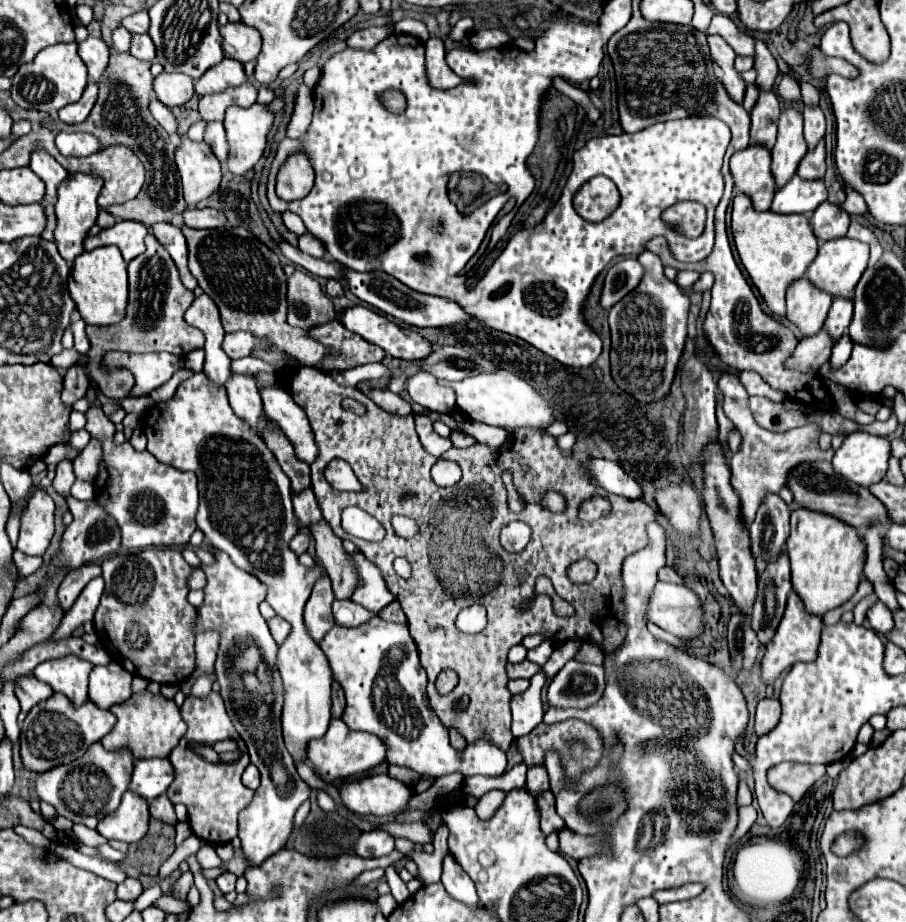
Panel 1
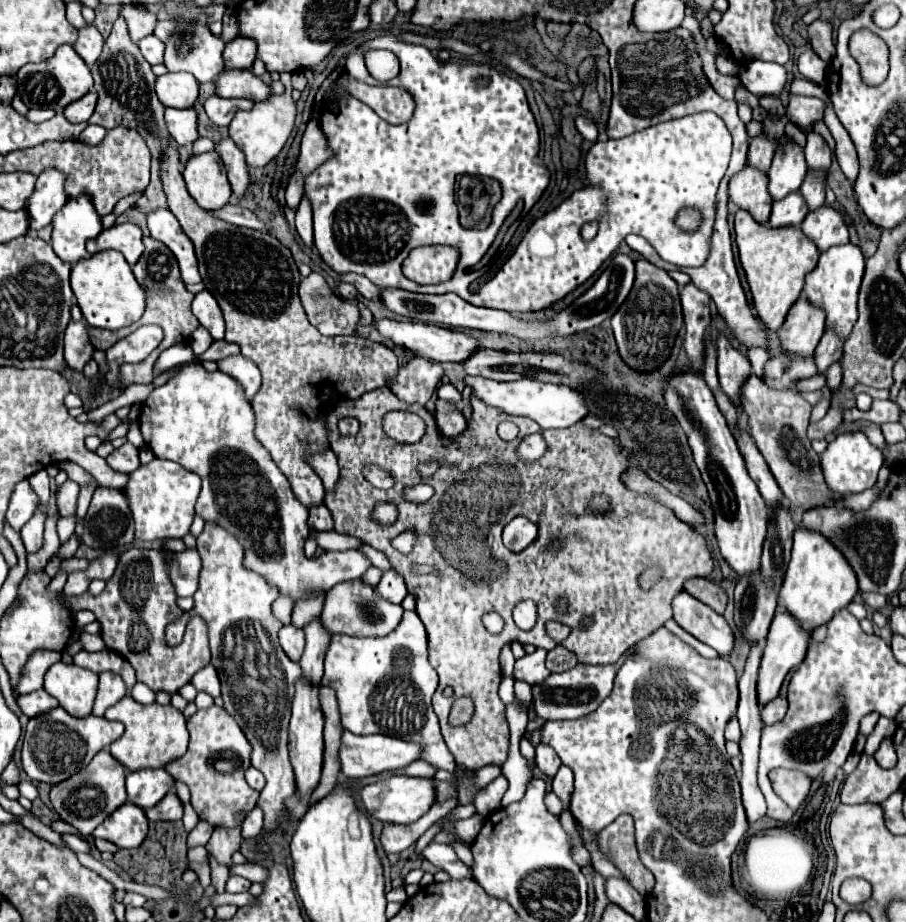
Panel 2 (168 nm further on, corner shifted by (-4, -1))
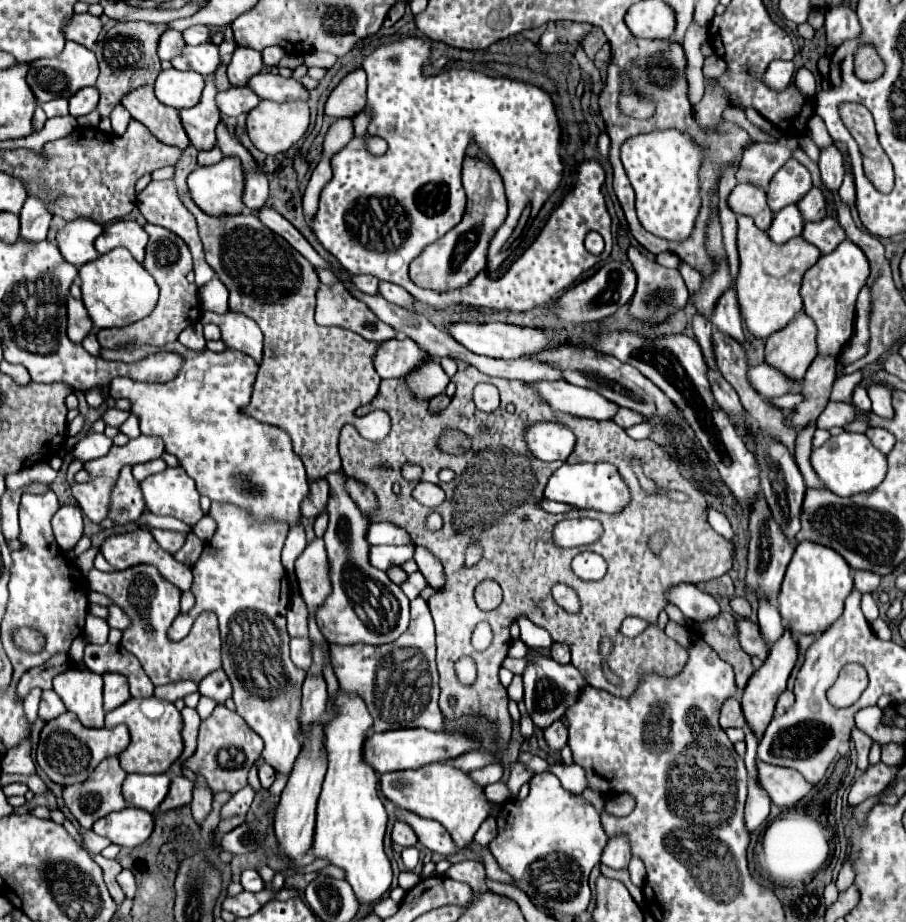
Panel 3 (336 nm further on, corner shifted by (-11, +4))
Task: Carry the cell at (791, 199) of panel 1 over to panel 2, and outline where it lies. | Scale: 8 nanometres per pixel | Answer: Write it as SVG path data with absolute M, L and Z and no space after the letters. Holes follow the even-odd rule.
M800 192L788 194L784 200L774 202L772 214L768 220L770 228L784 228L784 226L800 226L808 214L808 206L804 204Z

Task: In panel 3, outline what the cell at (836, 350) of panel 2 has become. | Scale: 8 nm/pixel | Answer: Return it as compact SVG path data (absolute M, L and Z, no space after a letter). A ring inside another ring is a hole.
M817 355L809 365L803 385L803 395L807 397L807 401L797 405L791 413L791 425L795 425L795 429L805 427L811 419L817 419L817 415L825 409L831 385L835 381L835 369L837 357L827 355Z

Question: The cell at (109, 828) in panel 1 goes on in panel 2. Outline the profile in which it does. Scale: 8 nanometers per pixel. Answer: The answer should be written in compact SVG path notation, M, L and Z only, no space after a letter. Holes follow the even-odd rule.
M126 802L114 810L94 832L94 838L104 838L118 848L136 848L148 834L148 818L144 810Z

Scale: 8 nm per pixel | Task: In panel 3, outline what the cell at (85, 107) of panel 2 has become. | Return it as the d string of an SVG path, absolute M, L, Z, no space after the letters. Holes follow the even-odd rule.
M95 87L81 89L79 93L75 93L75 97L69 99L69 113L73 117L87 115L97 107L97 101L99 101L99 91Z

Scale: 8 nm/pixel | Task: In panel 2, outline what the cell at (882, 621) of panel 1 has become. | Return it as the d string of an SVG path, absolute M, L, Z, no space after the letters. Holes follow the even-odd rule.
M862 592L864 602L872 608L872 610L882 610L886 606L886 596L876 594L876 592Z

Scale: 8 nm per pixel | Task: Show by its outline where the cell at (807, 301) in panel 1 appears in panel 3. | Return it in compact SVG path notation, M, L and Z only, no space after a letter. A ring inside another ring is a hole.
M799 311L795 319L767 337L765 361L793 379L801 379L817 355L817 327L815 321Z

